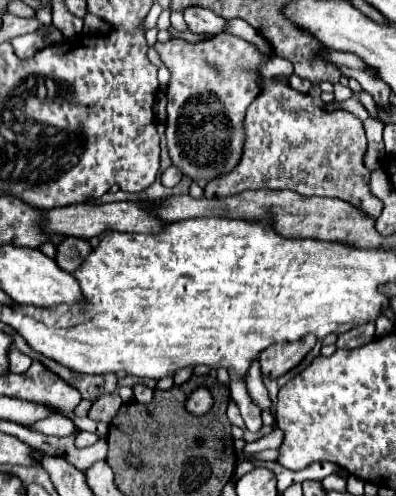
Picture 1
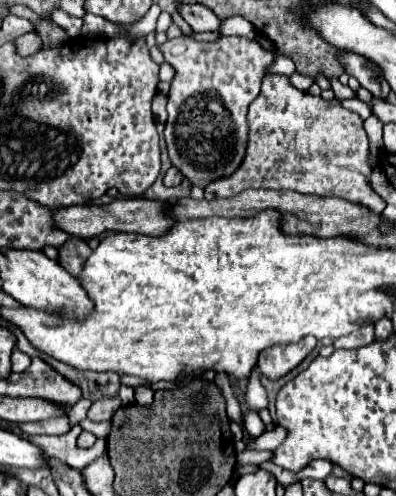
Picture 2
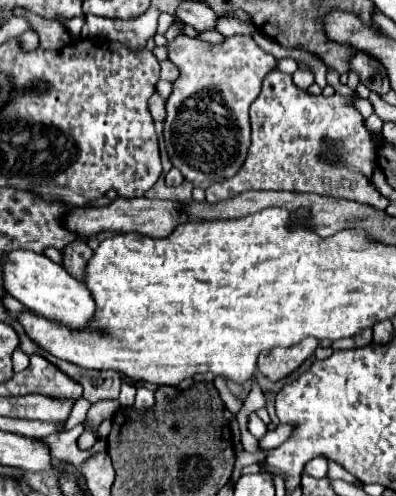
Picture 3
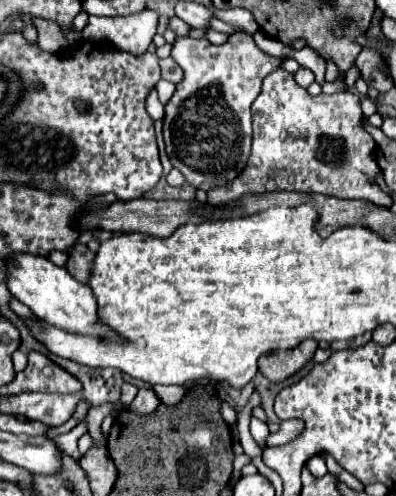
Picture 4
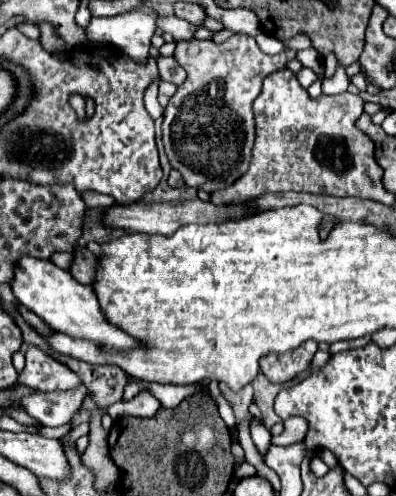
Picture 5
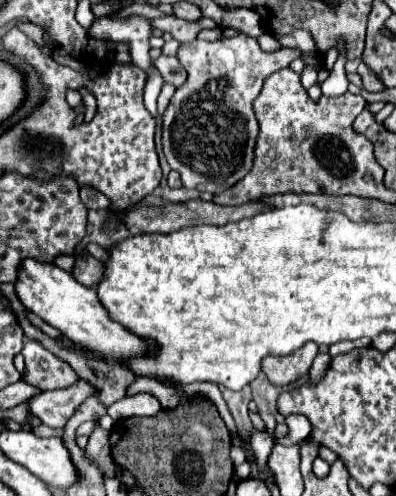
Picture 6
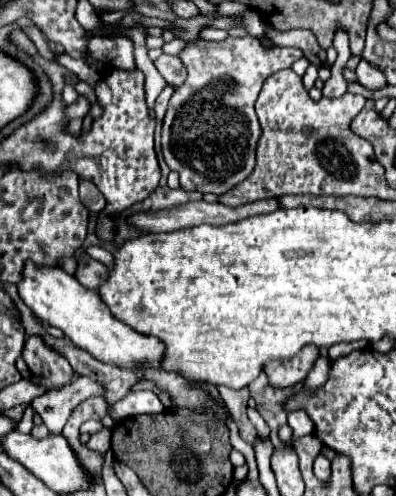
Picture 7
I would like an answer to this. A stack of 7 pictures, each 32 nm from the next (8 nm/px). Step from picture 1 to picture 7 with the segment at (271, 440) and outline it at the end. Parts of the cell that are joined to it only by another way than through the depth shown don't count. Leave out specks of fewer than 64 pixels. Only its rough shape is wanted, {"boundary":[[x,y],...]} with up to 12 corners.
{"boundary":[[302,410],[288,414],[292,444],[300,436],[314,432],[314,424]]}

